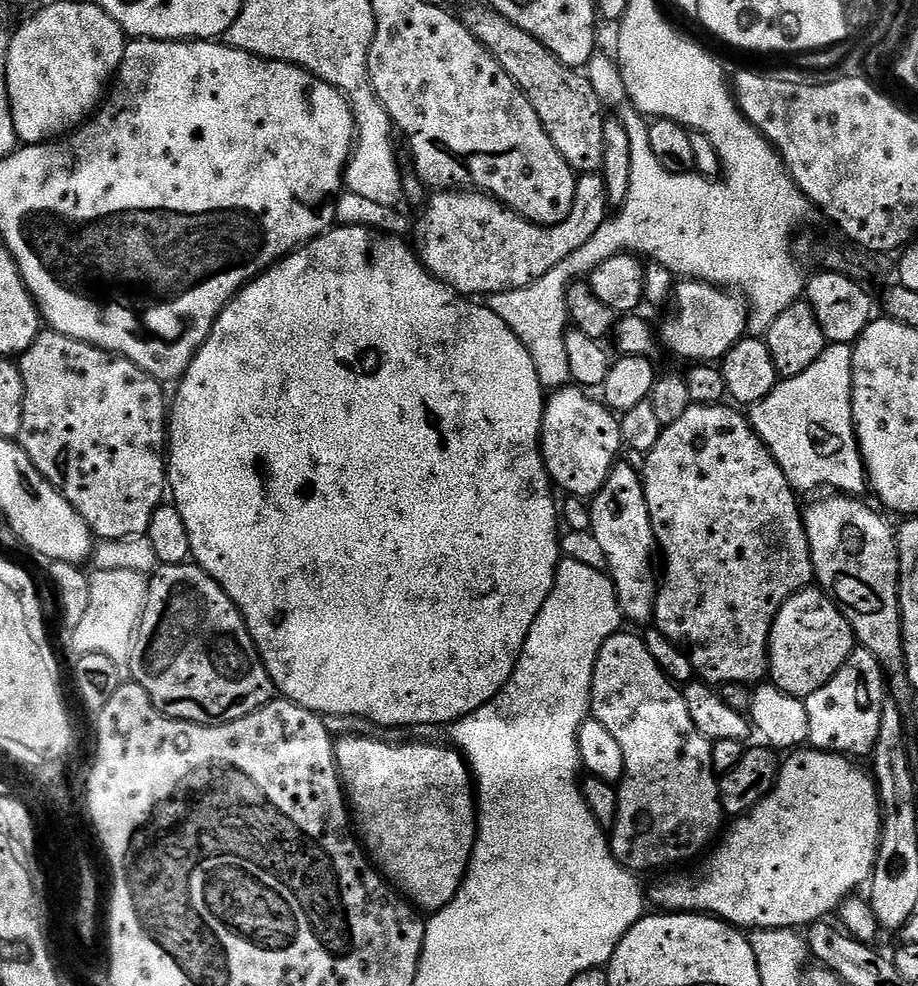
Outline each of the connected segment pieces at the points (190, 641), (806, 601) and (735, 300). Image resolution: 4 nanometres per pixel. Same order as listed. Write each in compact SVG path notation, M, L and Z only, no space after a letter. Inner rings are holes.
M195 563L160 564L157 569L156 573L151 573L148 581L148 601L144 607L144 617L139 630L136 631L136 640L132 644L132 657L128 663L130 673L132 672L131 679L140 684L142 690L146 690L146 694L150 694L150 702L154 702L156 709L164 716L185 720L191 724L229 724L238 718L246 718L246 714L254 714L258 709L266 707L274 698L274 685L262 662L260 651L256 649L256 644L248 633L244 616L235 602L222 590L222 586L218 586L218 582L214 582L214 578L207 576Z
M809 586L803 592L795 592L784 603L782 610L778 610L772 623L772 633L768 639L771 683L786 694L806 698L830 682L855 647L856 637L848 620L840 613L837 601Z
M685 279L674 288L672 313L664 320L659 339L680 360L720 362L748 332L748 305L743 295L702 280Z

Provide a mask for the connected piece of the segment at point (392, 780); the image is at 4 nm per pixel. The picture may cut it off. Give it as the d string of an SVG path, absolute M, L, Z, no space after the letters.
M342 736L334 747L350 816L373 865L417 909L431 914L445 908L462 886L476 845L476 794L468 761L452 746L387 744L370 736Z

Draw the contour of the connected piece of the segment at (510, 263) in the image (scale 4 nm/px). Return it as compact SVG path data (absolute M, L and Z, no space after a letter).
M584 174L577 179L574 206L565 220L557 224L535 224L530 222L526 218L519 216L513 208L508 208L502 201L496 200L493 196L489 196L479 190L440 190L429 198L428 205L425 206L424 213L421 214L420 221L416 224L414 251L420 257L424 267L432 275L437 276L443 284L459 292L461 296L465 298L487 298L494 292L514 290L515 288L530 286L534 282L538 282L538 278L542 278L542 274L546 274L546 270L554 270L554 266L558 266L558 262L562 262L562 258L570 258L570 254L574 254L574 250L582 250L582 246L586 246L586 242L590 242L590 238L594 238L594 233L598 231L598 226L602 226L604 221L609 219L609 216L610 209L606 198L606 186L604 185L604 177L600 174Z

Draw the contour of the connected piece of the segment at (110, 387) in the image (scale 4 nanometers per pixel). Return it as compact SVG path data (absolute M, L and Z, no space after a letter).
M51 330L41 331L36 341L24 351L23 356L19 357L18 363L24 383L24 413L18 443L30 458L30 462L34 462L36 469L63 494L66 502L70 502L70 506L78 510L78 514L82 514L93 537L100 539L101 536L104 540L143 537L150 526L150 518L154 518L154 510L166 500L166 425L170 416L166 411L166 400L164 404L165 385L153 376L147 376L137 364L130 362L125 356L118 356L114 352L107 352L105 348L96 348L93 344Z

